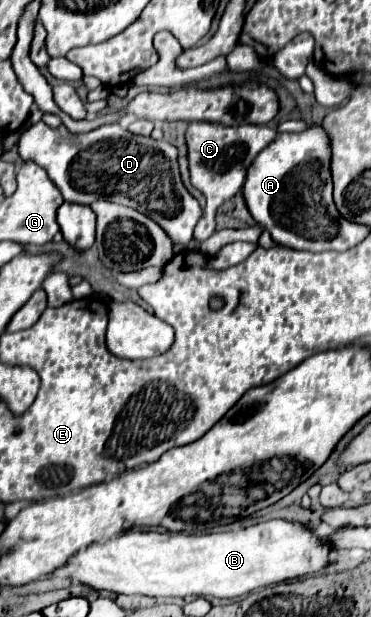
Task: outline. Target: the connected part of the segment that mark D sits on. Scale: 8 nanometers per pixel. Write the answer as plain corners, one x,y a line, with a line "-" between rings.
40,121
22,133
22,137
18,141
18,155
22,157
22,161
34,161
36,165
44,167
48,171
50,179
54,181
54,185
60,189
64,201
90,205
90,203
102,199
102,201
112,201
112,203
118,203
124,207
132,207
144,215
148,215
150,219
154,219
170,235
170,239
174,243
188,245
188,241
192,239
194,227
202,217
202,209
200,209
198,201
186,191
186,187
180,181
176,147
170,145
168,141
154,141
150,137
132,135
130,131
122,129
118,123
108,123
94,131
88,131
82,135
72,135
64,125
52,129
44,121

